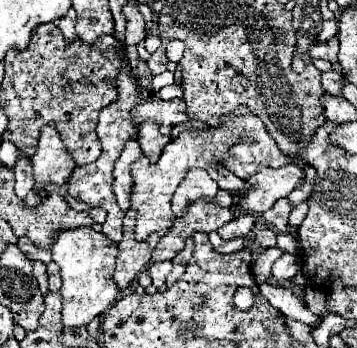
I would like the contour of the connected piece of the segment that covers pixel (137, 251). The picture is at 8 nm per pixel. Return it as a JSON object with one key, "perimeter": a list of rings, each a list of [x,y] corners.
{"perimeter":[[[128,210],[124,218],[124,236],[118,244],[120,252],[118,252],[116,270],[114,270],[114,282],[118,284],[120,290],[128,288],[130,282],[146,268],[154,246],[168,232],[168,230],[160,230],[156,234],[150,234],[150,238],[146,238],[144,242],[140,242],[134,238],[134,224],[136,224],[136,214]]]}

